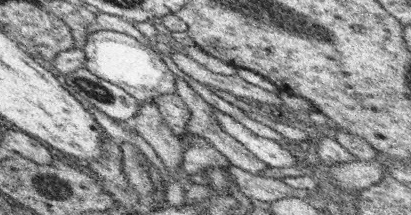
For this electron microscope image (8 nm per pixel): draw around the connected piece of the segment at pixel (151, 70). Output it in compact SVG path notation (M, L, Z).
M98 30L94 34L87 35L83 51L87 60L85 68L88 68L90 73L121 87L139 104L155 103L164 95L177 93L176 77L166 63L151 48L134 37L116 31Z

